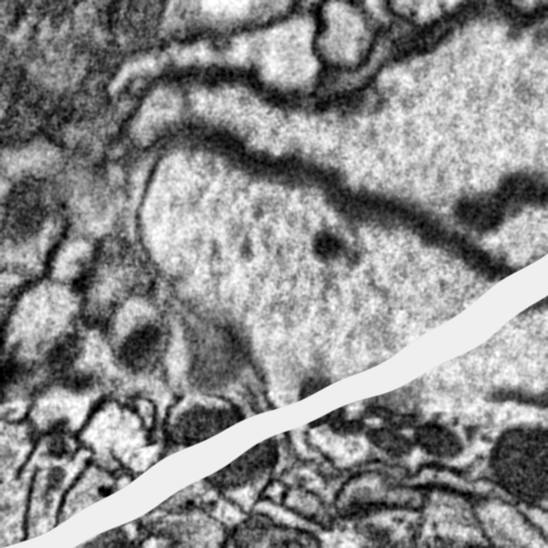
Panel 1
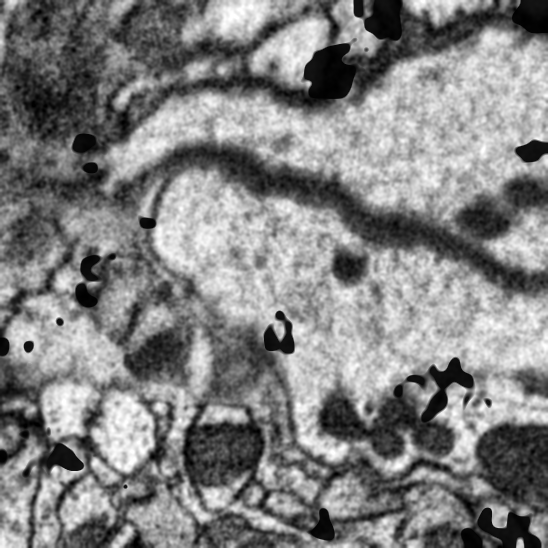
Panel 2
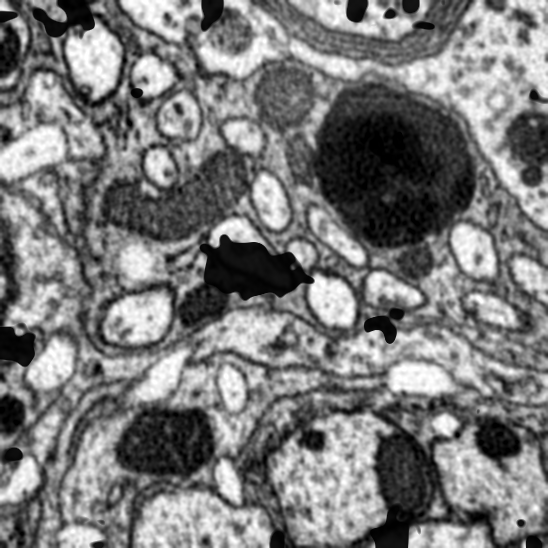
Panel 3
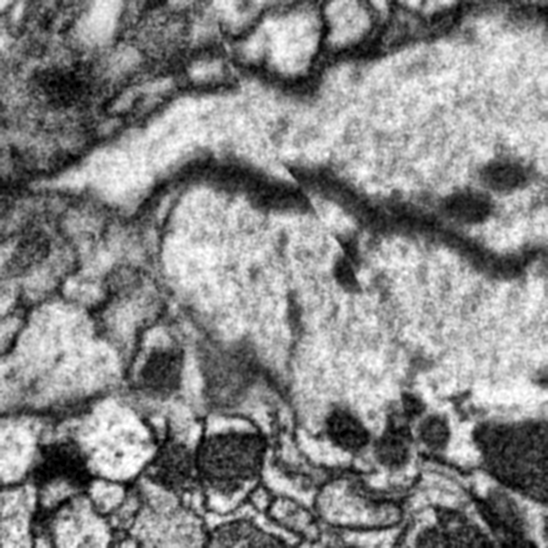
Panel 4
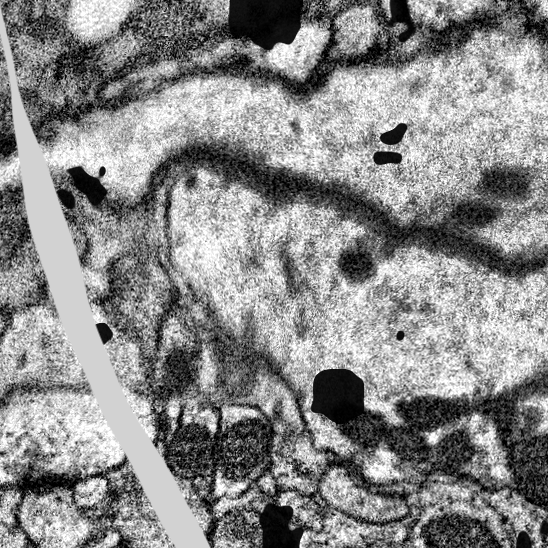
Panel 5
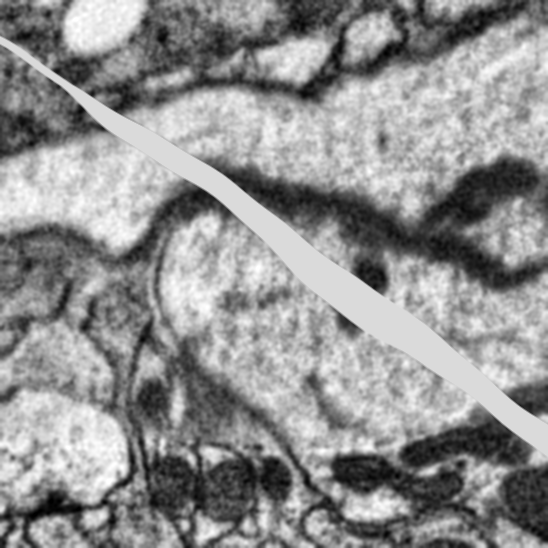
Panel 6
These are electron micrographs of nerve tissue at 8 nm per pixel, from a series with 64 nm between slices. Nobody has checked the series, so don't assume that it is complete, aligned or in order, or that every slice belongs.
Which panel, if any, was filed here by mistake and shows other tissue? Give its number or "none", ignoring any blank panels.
3

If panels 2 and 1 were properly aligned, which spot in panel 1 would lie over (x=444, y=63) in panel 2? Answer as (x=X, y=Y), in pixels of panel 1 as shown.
(x=429, y=56)

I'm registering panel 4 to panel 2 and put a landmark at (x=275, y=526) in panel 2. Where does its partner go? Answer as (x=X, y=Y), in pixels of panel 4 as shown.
(x=282, y=527)

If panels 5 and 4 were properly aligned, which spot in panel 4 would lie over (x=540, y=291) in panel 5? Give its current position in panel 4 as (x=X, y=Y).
(x=519, y=293)

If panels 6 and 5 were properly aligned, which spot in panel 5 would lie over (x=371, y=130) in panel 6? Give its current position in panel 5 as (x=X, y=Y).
(x=364, y=125)

